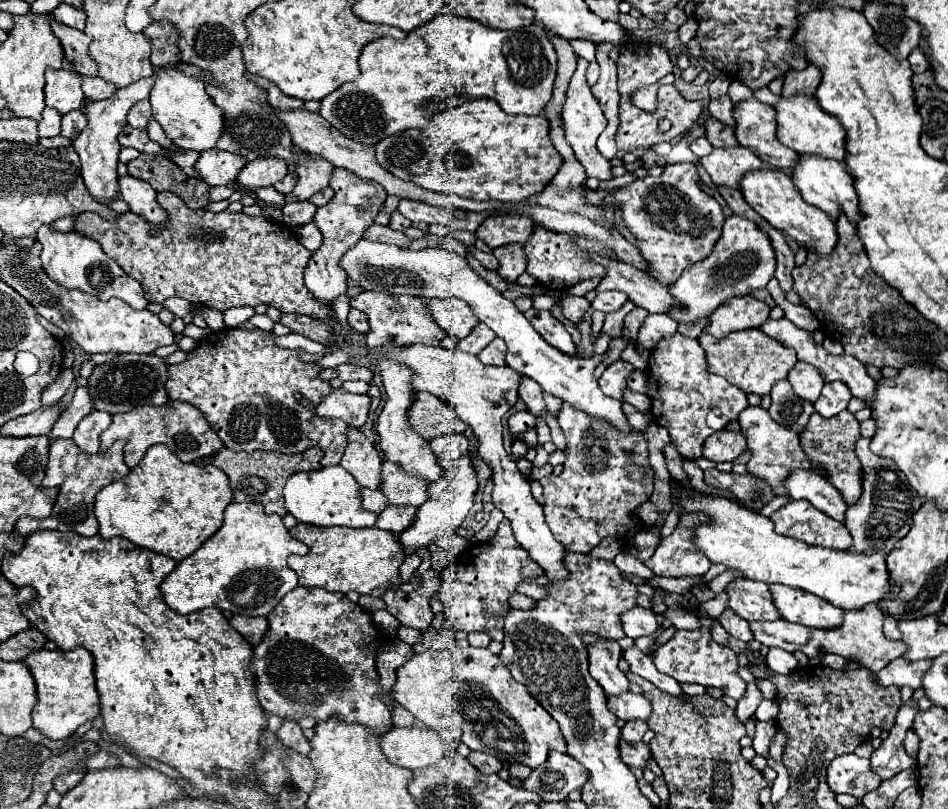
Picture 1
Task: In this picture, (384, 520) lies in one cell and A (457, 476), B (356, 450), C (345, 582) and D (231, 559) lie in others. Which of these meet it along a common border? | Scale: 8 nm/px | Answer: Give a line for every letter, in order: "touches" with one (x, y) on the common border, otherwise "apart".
A: touches (410, 525)
B: apart
C: touches (385, 530)
D: apart

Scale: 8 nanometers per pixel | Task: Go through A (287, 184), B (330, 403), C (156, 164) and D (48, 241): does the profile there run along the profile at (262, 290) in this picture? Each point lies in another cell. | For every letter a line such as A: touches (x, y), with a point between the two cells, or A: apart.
A: apart
B: apart
C: touches (181, 199)
D: touches (116, 262)

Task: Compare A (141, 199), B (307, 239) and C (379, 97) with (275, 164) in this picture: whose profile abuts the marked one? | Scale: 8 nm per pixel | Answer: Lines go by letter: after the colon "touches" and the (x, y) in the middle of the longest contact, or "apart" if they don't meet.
A: apart
B: apart
C: apart

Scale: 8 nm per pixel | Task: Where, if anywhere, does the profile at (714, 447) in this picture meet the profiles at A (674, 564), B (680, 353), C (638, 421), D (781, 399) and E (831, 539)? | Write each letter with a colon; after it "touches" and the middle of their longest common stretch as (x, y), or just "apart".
A: apart
B: touches (708, 437)
C: apart
D: apart
E: apart

